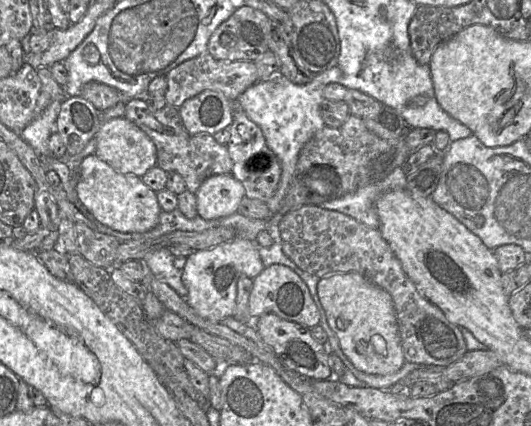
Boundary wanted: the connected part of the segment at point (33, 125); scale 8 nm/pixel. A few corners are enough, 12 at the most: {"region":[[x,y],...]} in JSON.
{"region":[[63,100],[52,101],[27,125],[21,137],[41,157],[57,133]]}

